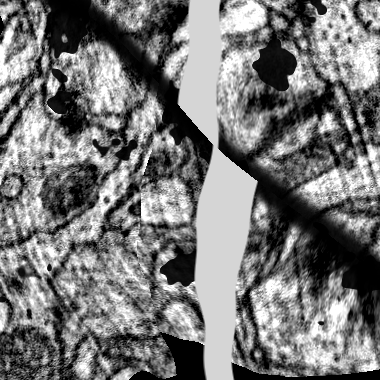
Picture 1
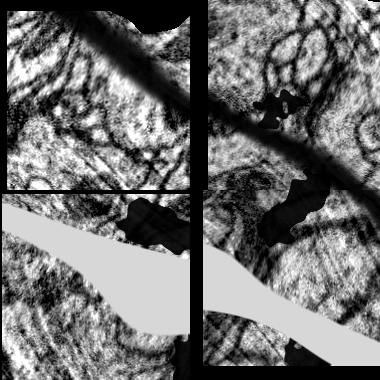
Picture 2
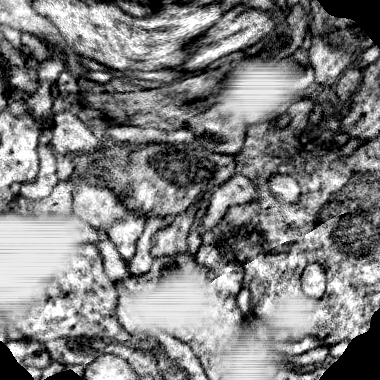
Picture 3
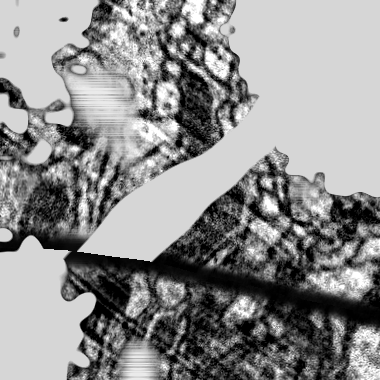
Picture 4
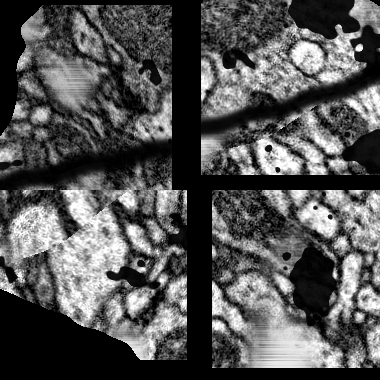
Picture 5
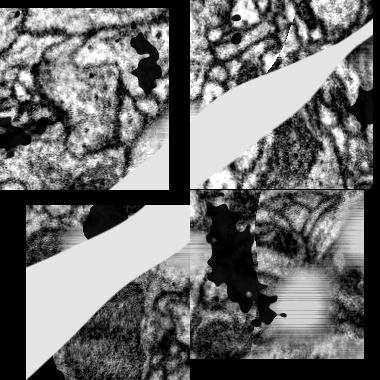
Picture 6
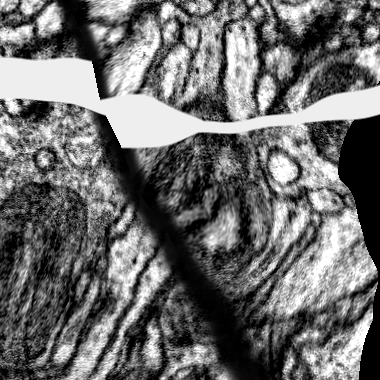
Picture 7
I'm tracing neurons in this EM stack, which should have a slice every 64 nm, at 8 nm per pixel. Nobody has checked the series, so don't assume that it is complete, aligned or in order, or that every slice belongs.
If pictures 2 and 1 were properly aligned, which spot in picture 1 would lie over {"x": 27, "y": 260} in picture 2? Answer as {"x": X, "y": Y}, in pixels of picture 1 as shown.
{"x": 10, "y": 232}

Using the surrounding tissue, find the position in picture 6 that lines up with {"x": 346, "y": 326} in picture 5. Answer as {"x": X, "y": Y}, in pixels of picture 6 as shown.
{"x": 280, "y": 12}

